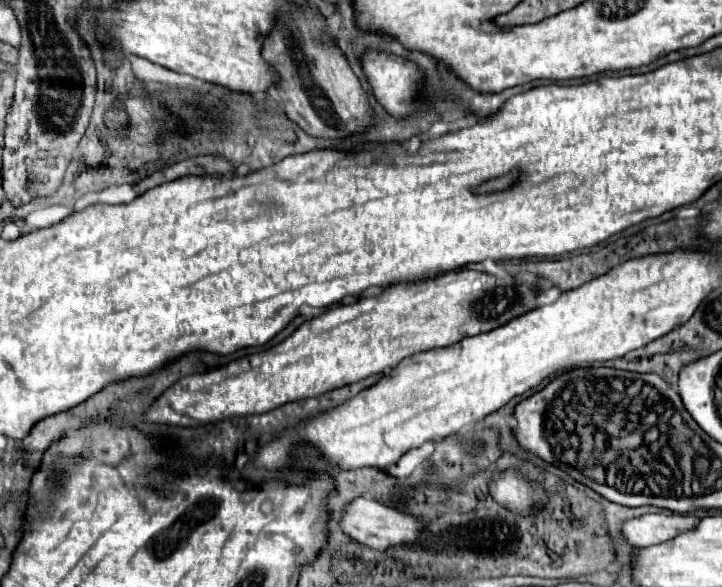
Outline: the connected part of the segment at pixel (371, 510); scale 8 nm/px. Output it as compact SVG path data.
M359 497L359 499L355 499L353 503L347 505L347 513L343 515L341 529L347 535L351 535L355 541L359 541L359 543L363 543L367 547L383 551L383 549L397 547L397 545L405 545L405 547L415 545L419 541L419 535L423 533L423 521L413 517L413 515L401 513L397 509L385 507L379 501L373 501L373 499L367 499L367 497Z

